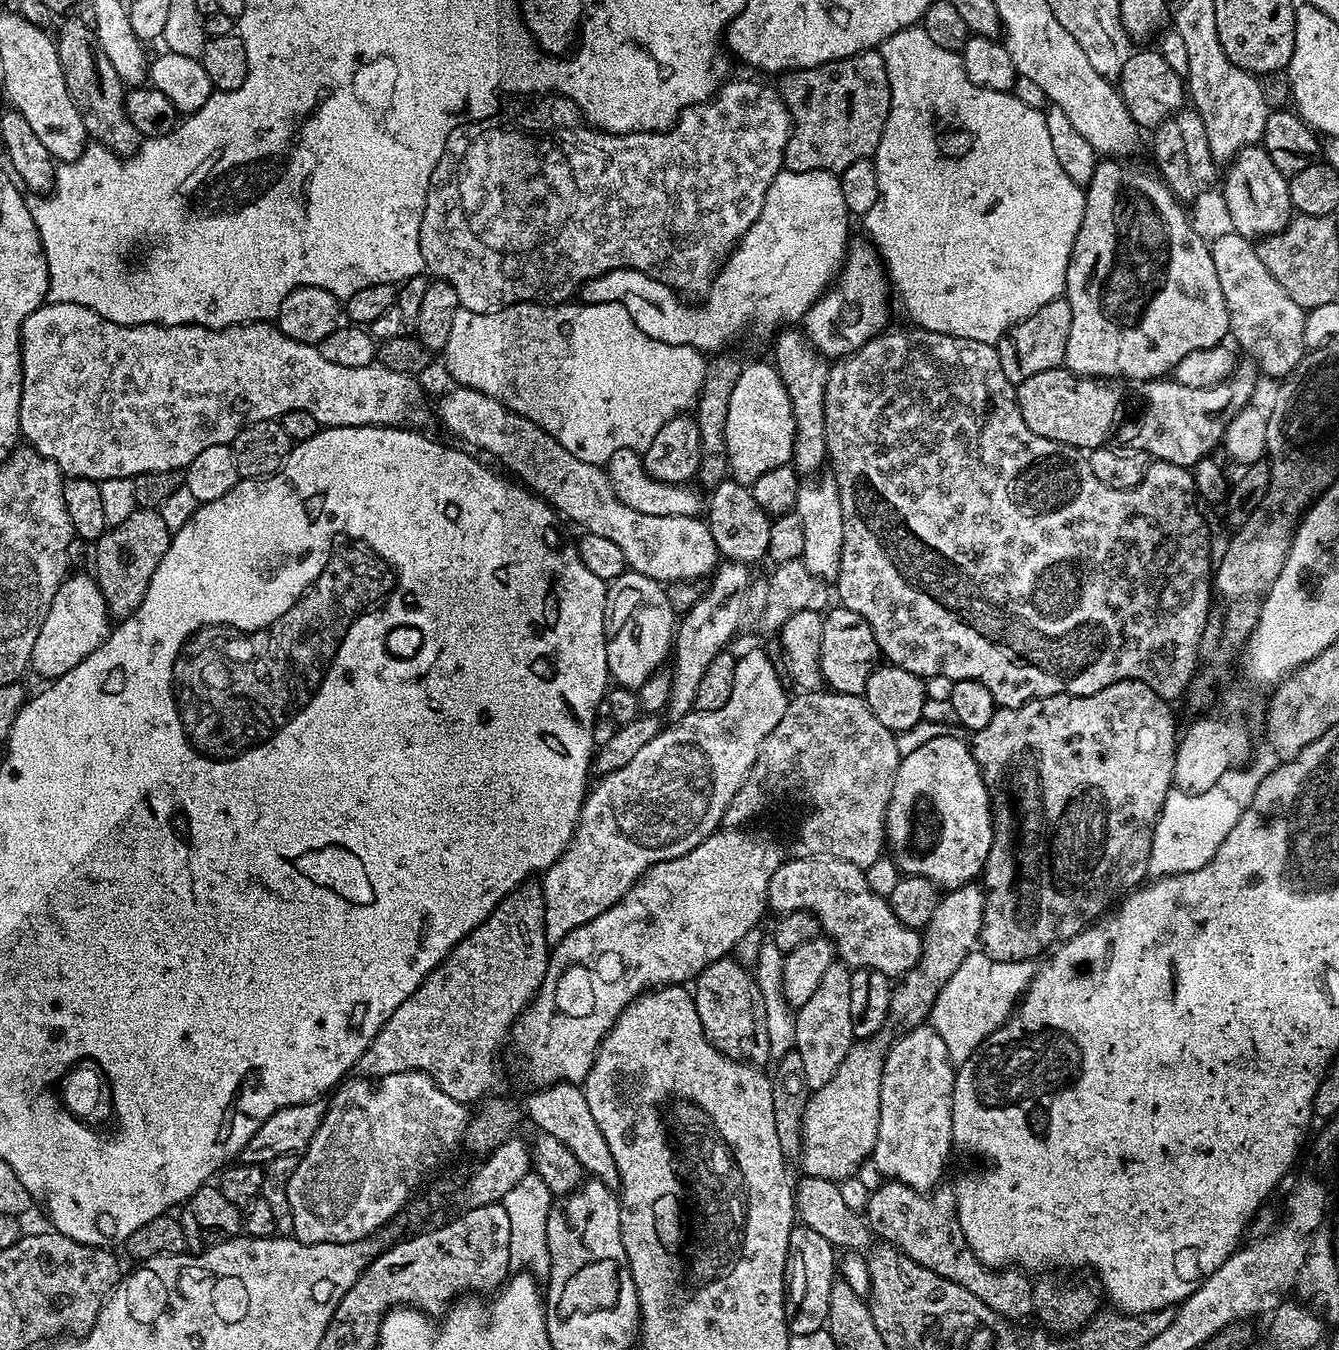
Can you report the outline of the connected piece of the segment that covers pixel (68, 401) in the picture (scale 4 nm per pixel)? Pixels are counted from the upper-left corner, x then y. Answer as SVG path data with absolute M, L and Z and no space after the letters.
M45 302L38 310L34 310L34 314L30 314L30 318L26 318L26 322L20 327L20 360L24 364L20 399L21 437L38 454L53 460L65 477L77 476L97 482L119 476L133 477L154 470L183 470L190 462L194 462L194 458L198 458L198 454L202 454L202 450L206 450L206 446L231 445L233 438L248 424L279 420L282 414L290 410L306 410L306 414L314 414L316 421L325 428L366 428L411 425L411 420L418 419L424 408L424 392L420 389L421 381L417 377L372 364L351 368L338 362L326 362L317 345L294 342L294 338L286 338L279 328L268 322L235 324L219 330L203 328L197 324L119 324L102 318L86 306L70 302Z

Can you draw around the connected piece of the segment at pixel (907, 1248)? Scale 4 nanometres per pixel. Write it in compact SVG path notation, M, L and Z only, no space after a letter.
M888 1180L881 1188L873 1187L866 1209L869 1229L883 1243L891 1244L914 1262L926 1266L926 1270L939 1272L944 1279L958 1282L958 1286L966 1286L966 1290L986 1302L986 1306L996 1308L1000 1304L1010 1303L1012 1291L1020 1284L1021 1273L1016 1270L988 1268L976 1257L958 1222L956 1193L951 1187L944 1187L919 1192L916 1188L899 1184L897 1180Z

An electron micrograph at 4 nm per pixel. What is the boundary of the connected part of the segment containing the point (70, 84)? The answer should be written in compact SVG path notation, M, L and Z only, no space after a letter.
M69 18L61 22L60 33L55 33L54 39L66 78L66 90L70 90L70 98L74 98L78 114L82 114L89 137L118 156L133 156L140 150L142 137L124 109L126 85L118 78L118 70L110 66L110 58L106 58L95 31L79 20Z

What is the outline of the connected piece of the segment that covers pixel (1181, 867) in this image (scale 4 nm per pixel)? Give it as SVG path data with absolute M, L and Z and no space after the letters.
M1219 786L1202 794L1179 790L1169 792L1160 817L1152 827L1148 876L1181 876L1184 872L1196 872L1202 866L1206 866L1210 858L1214 858L1218 846L1226 842L1226 834L1234 830L1237 815L1237 805Z

